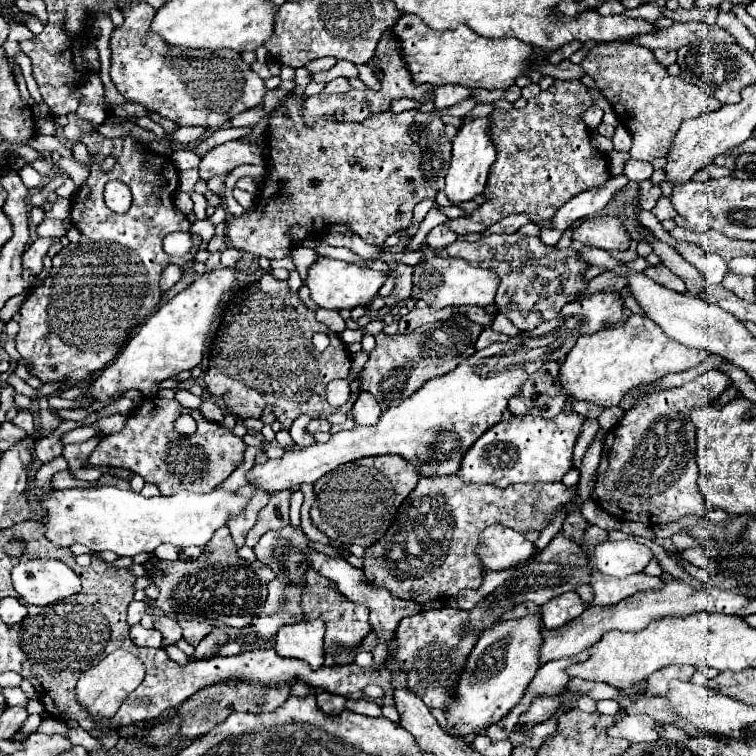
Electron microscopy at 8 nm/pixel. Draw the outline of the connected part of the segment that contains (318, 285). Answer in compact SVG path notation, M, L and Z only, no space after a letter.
M318 257L308 271L306 287L310 289L310 299L318 307L340 311L340 309L354 309L358 305L370 305L386 279L388 277L382 271L360 269L358 265L352 265L346 261L334 261L328 257L322 257L322 259Z

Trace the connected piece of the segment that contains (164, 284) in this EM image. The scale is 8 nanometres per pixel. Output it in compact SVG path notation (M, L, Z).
M168 265L164 271L162 271L162 277L160 277L160 289L162 291L168 291L172 285L176 285L182 277L182 267L178 265Z

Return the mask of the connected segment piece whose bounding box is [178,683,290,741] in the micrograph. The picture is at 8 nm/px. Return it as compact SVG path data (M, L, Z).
M216 683L216 687L208 687L192 695L192 699L188 699L188 703L184 703L184 707L178 709L178 715L182 717L180 735L184 741L194 741L204 733L208 733L210 729L214 729L216 725L224 723L236 711L246 711L254 715L272 713L278 707L282 707L282 703L288 699L290 695L288 691L290 691L290 683L282 683L276 689L256 687L256 683Z

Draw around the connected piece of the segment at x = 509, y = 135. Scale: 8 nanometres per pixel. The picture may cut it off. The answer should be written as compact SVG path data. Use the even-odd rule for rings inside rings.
M556 80L552 89L542 91L522 109L494 109L490 113L492 127L488 135L496 145L496 161L490 167L484 189L488 201L472 215L448 221L450 229L458 235L484 233L490 225L512 213L526 213L538 223L540 219L550 219L558 207L582 191L602 187L610 179L608 161L592 147L588 127L582 121L582 113L592 103L588 87L580 80Z

